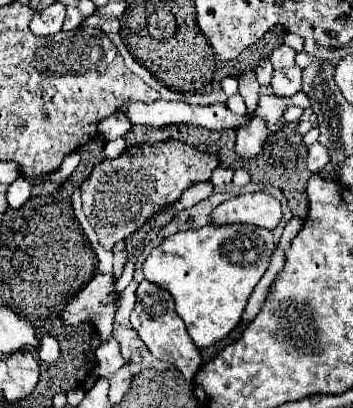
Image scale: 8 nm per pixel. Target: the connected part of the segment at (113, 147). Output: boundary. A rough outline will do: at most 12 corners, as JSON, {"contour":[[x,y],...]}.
{"contour":[[123,138],[105,144],[105,158],[115,158],[125,150]]}

